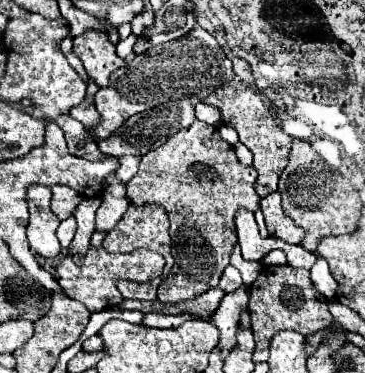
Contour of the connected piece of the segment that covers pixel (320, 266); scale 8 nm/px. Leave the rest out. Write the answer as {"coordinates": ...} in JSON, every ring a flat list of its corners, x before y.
{"coordinates":[[317,255,317,261,311,269,311,279,313,279,313,287,323,293,327,299,333,299,335,297,335,289,337,289,337,281,331,277,329,273,329,267,327,267,327,261]]}

